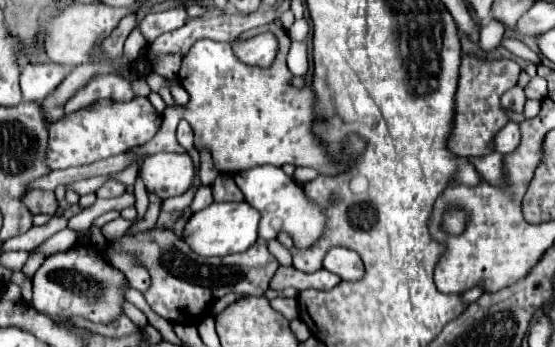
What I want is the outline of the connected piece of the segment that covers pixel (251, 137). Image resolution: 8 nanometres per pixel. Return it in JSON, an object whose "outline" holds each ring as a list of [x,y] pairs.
{"outline":[[[267,24],[249,32],[243,32],[239,40],[253,38],[257,34],[271,32],[275,34],[279,48],[273,64],[269,68],[243,64],[235,54],[229,42],[215,40],[197,40],[193,48],[183,56],[177,80],[189,94],[189,102],[183,106],[165,108],[165,116],[159,132],[143,146],[131,148],[135,156],[149,156],[157,152],[185,152],[175,140],[175,128],[179,120],[187,120],[195,132],[195,150],[209,150],[213,166],[221,174],[237,174],[253,166],[311,166],[319,174],[337,174],[353,168],[355,160],[367,146],[367,140],[361,136],[347,134],[343,140],[343,160],[331,160],[327,148],[313,134],[313,108],[315,108],[315,90],[313,88],[295,88],[291,86],[293,74],[289,72],[285,58],[291,46],[291,40],[285,30],[277,24]]]}

